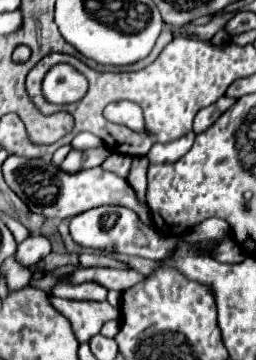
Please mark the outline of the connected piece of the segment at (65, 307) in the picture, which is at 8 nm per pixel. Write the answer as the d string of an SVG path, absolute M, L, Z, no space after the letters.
M48 296L50 304L70 320L72 330L78 338L78 342L88 342L94 334L100 332L102 324L106 320L118 318L118 308L104 302L92 302L92 300L66 300L58 296Z

